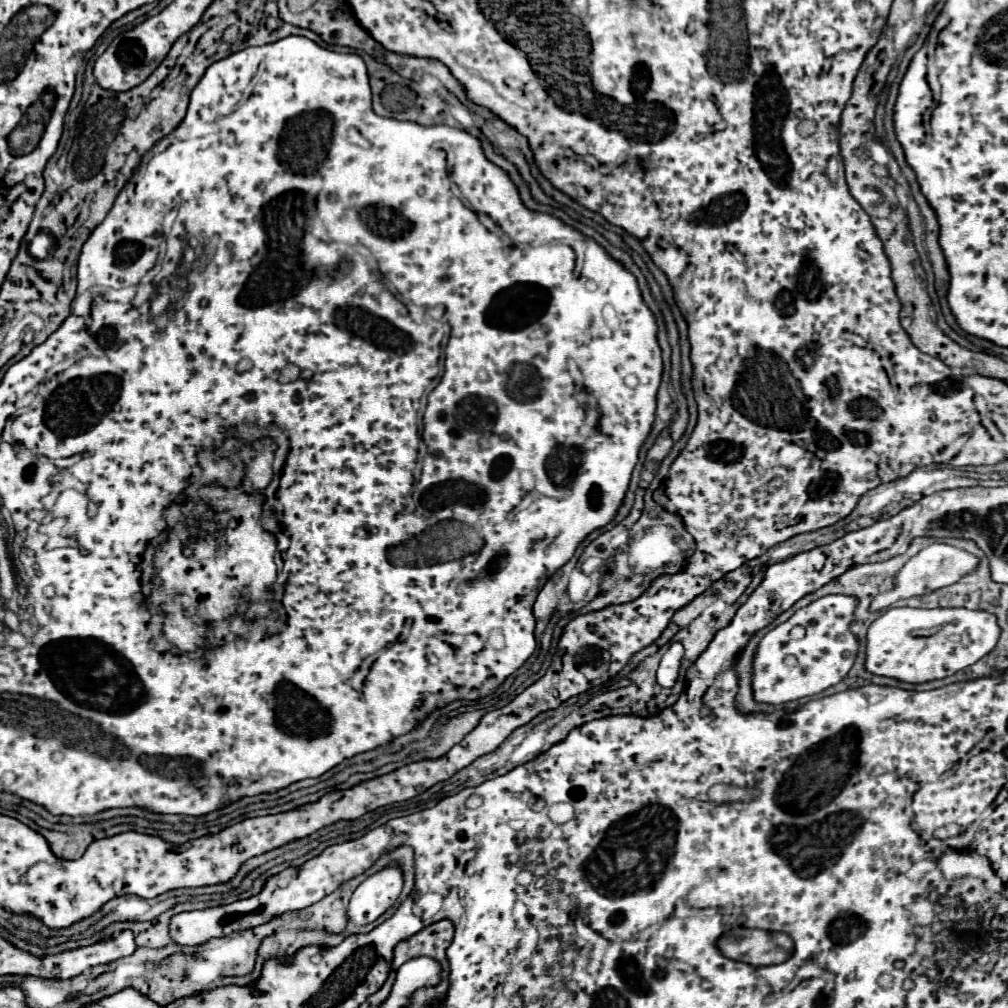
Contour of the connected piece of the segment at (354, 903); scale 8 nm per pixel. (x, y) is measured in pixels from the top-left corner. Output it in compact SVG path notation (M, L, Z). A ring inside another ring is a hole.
M390 864L368 876L352 894L348 918L354 924L374 922L384 914L400 896L404 884L400 864Z

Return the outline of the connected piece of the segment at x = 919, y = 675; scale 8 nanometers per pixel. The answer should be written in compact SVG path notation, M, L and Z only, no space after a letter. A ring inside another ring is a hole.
M888 608L868 628L864 668L870 674L908 684L940 680L988 654L996 646L998 636L996 618L988 612L966 608Z

